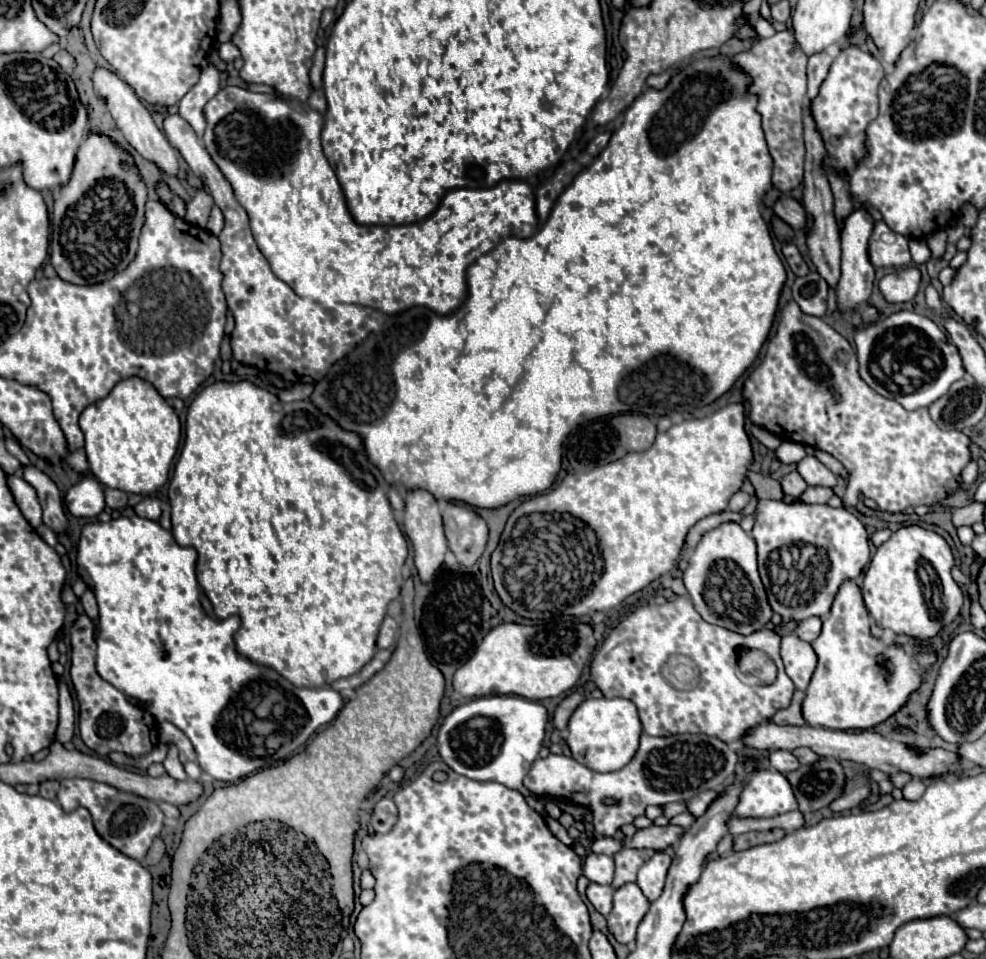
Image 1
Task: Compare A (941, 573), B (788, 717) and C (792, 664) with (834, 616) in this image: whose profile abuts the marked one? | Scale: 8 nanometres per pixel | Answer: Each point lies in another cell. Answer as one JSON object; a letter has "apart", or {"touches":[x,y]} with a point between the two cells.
{"A":{"touches":[863,602]},"B":{"touches":[801,709]},"C":{"touches":[815,667]}}

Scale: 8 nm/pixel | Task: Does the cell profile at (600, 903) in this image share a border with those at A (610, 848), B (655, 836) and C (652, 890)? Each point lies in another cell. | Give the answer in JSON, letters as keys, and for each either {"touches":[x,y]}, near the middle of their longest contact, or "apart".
{"A":"apart","B":"apart","C":"apart"}

